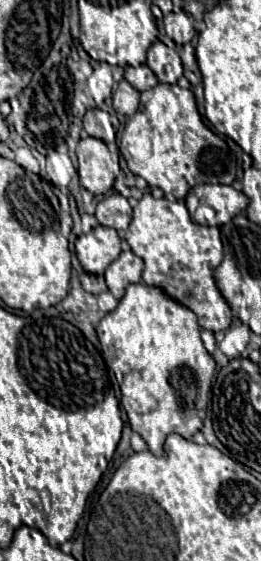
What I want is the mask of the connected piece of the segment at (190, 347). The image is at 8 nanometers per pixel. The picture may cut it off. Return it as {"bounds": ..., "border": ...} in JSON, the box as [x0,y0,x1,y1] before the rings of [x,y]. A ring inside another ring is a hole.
{"bounds":[96,283,216,455],"border":[[[132,283],[118,307],[102,317],[96,333],[102,356],[122,389],[128,421],[148,443],[150,451],[162,455],[164,439],[170,433],[192,439],[202,429],[206,417],[206,409],[200,409],[198,401],[210,399],[210,383],[216,369],[212,355],[200,339],[196,315],[172,301],[164,289]]]}

